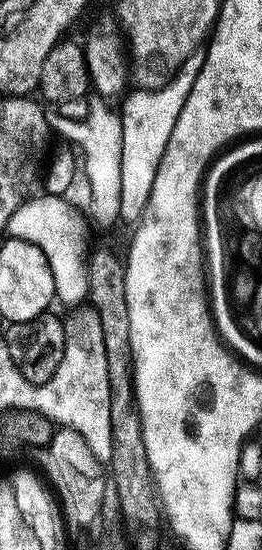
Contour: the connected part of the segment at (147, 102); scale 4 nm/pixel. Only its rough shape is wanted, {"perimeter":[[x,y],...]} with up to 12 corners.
{"perimeter":[[171,83],[122,99],[121,212],[142,218],[172,135]]}

